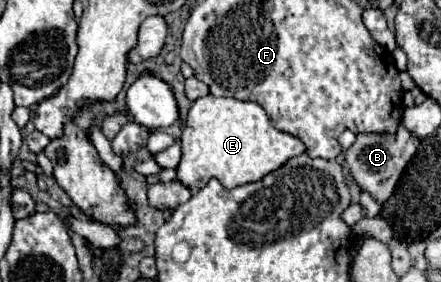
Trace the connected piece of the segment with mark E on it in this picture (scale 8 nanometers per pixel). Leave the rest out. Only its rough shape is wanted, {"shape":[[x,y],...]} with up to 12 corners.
{"shape":[[192,104],[178,180],[262,180],[306,152],[260,104]]}

